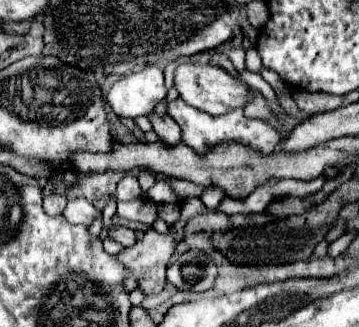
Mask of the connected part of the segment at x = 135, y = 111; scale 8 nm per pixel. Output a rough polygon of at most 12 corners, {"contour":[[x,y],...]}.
{"contour":[[163,69],[121,77],[107,101],[119,117],[139,117],[163,101]]}

